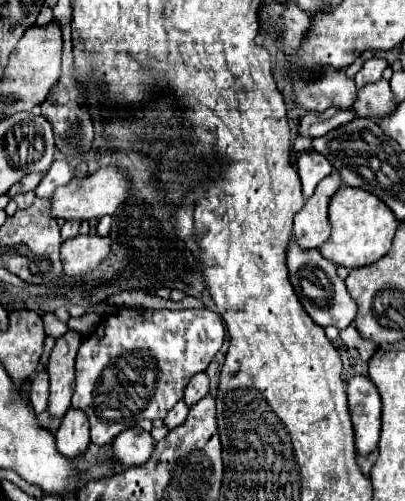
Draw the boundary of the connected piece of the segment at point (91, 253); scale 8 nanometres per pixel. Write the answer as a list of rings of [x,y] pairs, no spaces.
[[[75,236],[61,246],[63,270],[67,276],[85,276],[95,270],[109,254],[113,238],[107,236]]]

